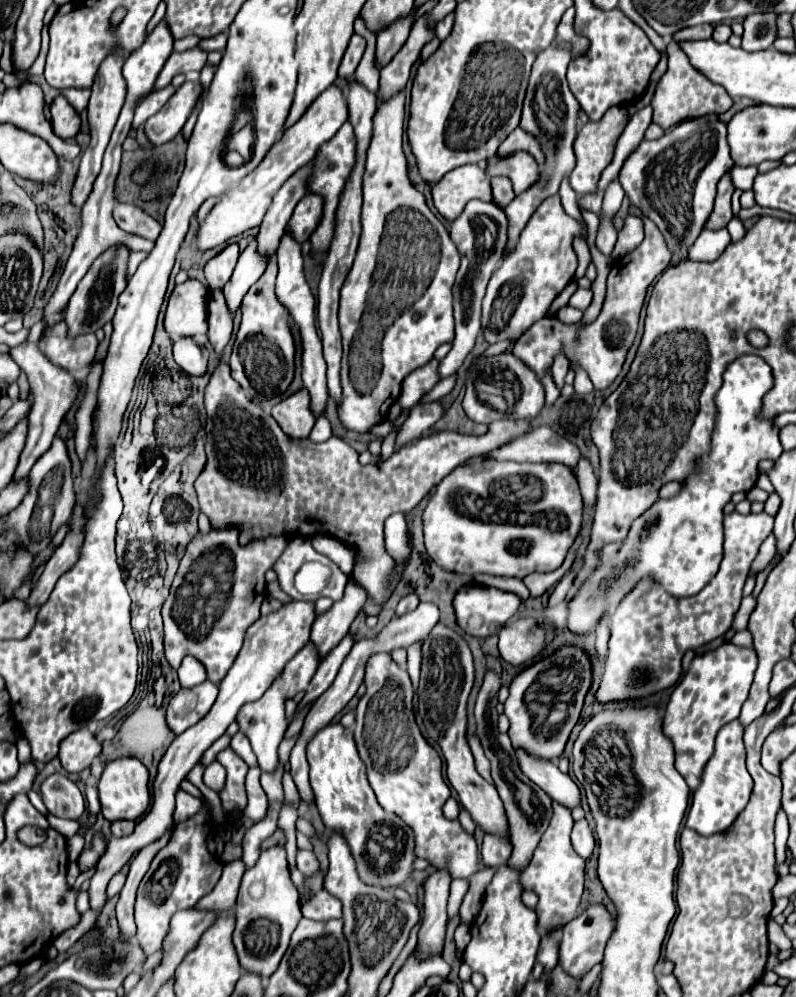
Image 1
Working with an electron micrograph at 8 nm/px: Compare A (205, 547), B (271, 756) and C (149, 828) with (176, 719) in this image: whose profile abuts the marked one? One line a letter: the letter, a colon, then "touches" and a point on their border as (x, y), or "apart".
A: touches (212, 681)
B: apart
C: touches (203, 716)

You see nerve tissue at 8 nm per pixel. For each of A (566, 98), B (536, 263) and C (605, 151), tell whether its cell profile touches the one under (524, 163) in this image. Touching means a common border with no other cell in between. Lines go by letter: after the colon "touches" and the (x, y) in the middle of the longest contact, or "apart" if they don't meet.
A: touches (533, 182)
B: apart
C: apart

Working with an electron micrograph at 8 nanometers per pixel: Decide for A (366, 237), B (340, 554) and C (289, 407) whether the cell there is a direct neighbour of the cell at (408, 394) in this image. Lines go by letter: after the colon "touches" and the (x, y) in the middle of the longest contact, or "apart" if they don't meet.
A: touches (408, 375)
B: apart
C: apart

